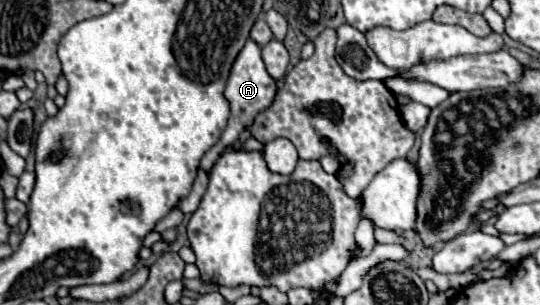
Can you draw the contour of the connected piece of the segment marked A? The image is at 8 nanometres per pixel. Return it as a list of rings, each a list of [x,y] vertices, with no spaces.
[[[248,40],[246,46],[244,46],[244,50],[238,54],[238,58],[236,58],[236,62],[234,62],[234,66],[232,66],[232,70],[230,70],[230,78],[228,78],[228,84],[226,84],[226,90],[224,90],[224,96],[226,96],[226,100],[230,102],[230,108],[232,108],[232,116],[230,116],[228,126],[226,126],[222,138],[218,140],[218,144],[212,146],[212,148],[204,154],[204,158],[202,158],[202,162],[200,162],[200,168],[202,168],[204,172],[210,172],[212,164],[216,162],[216,158],[220,156],[220,152],[222,152],[226,146],[234,144],[244,128],[250,128],[252,118],[254,118],[260,110],[264,110],[264,108],[268,108],[268,106],[272,104],[274,94],[276,94],[276,82],[274,82],[274,80],[270,78],[270,74],[266,72],[266,66],[264,66],[264,62],[262,62],[262,48],[260,48],[256,42]]]

